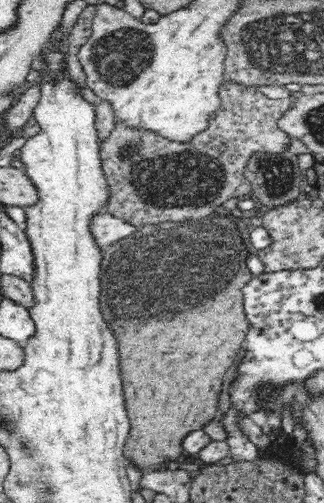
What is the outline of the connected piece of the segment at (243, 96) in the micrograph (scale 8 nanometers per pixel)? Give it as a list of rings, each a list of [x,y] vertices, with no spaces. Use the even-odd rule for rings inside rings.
[[[226,81],[218,95],[222,98],[222,111],[210,120],[210,127],[205,132],[185,143],[170,142],[150,132],[131,130],[116,122],[110,138],[106,138],[100,146],[101,169],[108,188],[105,209],[110,214],[136,226],[187,221],[212,216],[215,209],[230,198],[249,197],[251,182],[244,174],[246,166],[257,151],[278,154],[288,150],[290,133],[282,129],[280,120],[296,104],[300,93],[291,94],[288,98],[270,99],[258,88],[238,81]]]

